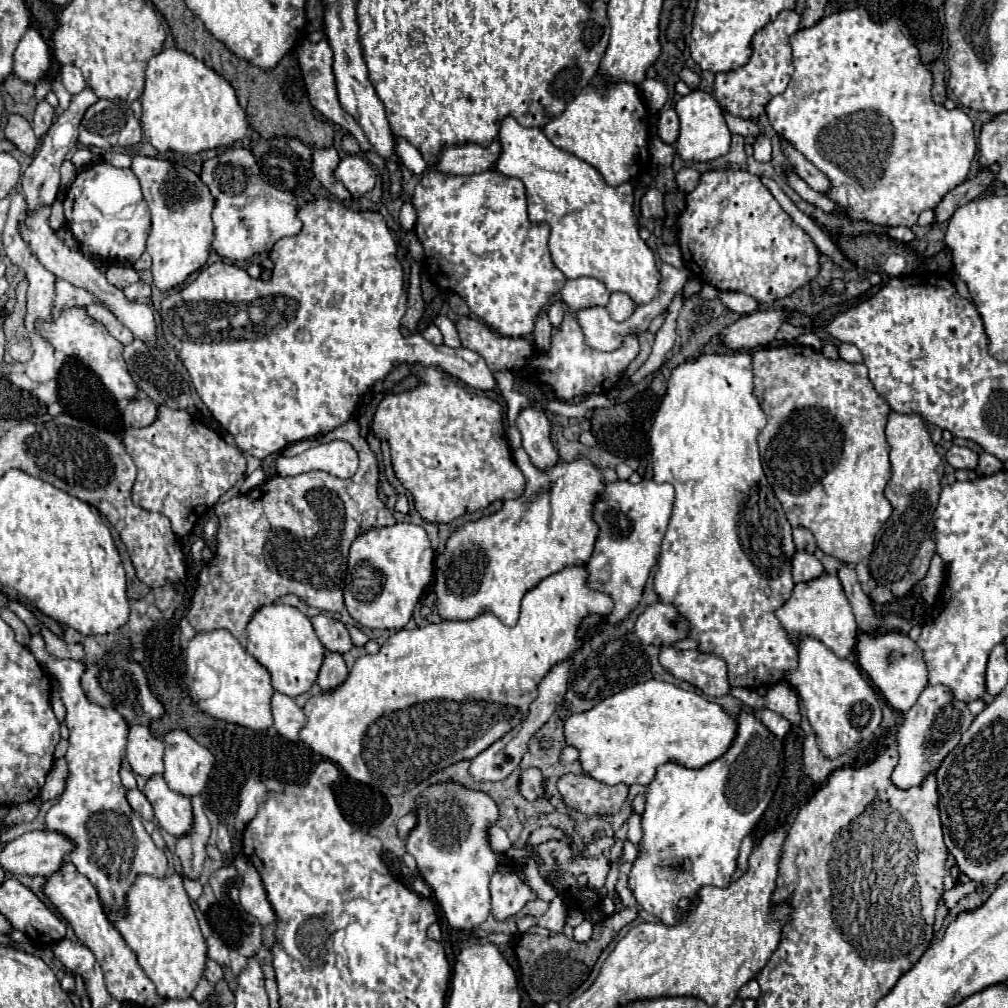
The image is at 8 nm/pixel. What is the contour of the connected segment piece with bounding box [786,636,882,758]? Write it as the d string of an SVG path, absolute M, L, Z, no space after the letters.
M802 636L798 644L798 668L786 674L790 686L804 700L808 720L816 732L816 742L826 758L838 758L862 740L868 740L882 722L882 706L876 692L850 660L834 656L820 640Z

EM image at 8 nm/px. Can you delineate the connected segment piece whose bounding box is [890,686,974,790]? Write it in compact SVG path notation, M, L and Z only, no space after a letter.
M928 686L920 694L916 704L908 710L908 714L904 714L904 720L896 732L898 764L890 776L892 784L900 790L922 786L924 778L928 774L936 774L942 760L958 746L960 736L964 734L964 730L968 730L972 720L974 716L970 714L968 706L952 698L952 694L944 690L944 686Z

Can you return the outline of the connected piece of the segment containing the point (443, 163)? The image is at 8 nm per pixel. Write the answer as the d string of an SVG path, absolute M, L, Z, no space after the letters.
M494 140L486 148L482 148L478 144L442 148L436 170L444 172L444 174L478 174L478 172L490 170L490 168L494 168L496 160L500 158L498 144L500 144L500 140Z

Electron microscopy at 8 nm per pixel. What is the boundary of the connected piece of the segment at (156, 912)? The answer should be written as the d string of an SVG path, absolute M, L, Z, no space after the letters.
M138 876L126 896L128 916L118 918L106 908L108 918L114 922L126 944L138 958L144 974L154 982L158 996L170 1000L186 1000L192 996L200 978L204 976L208 946L200 932L194 908L182 886L182 876Z

